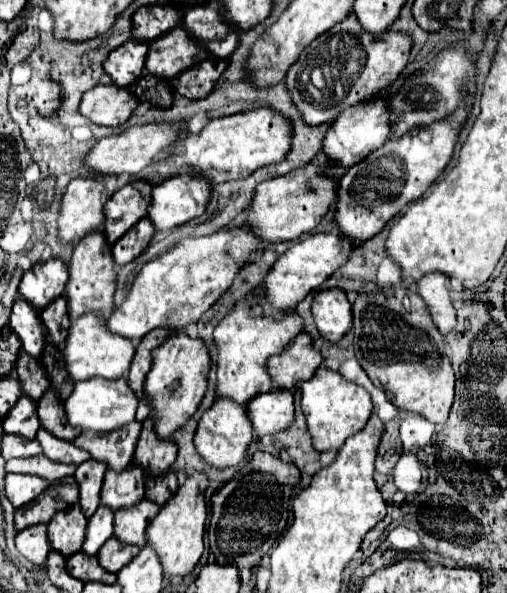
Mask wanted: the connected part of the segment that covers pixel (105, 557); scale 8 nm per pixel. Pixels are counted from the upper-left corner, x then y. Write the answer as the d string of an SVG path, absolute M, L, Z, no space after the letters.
M111 537L97 553L99 563L111 571L111 573L119 573L135 555L139 553L139 547L135 545L123 545L117 537Z

